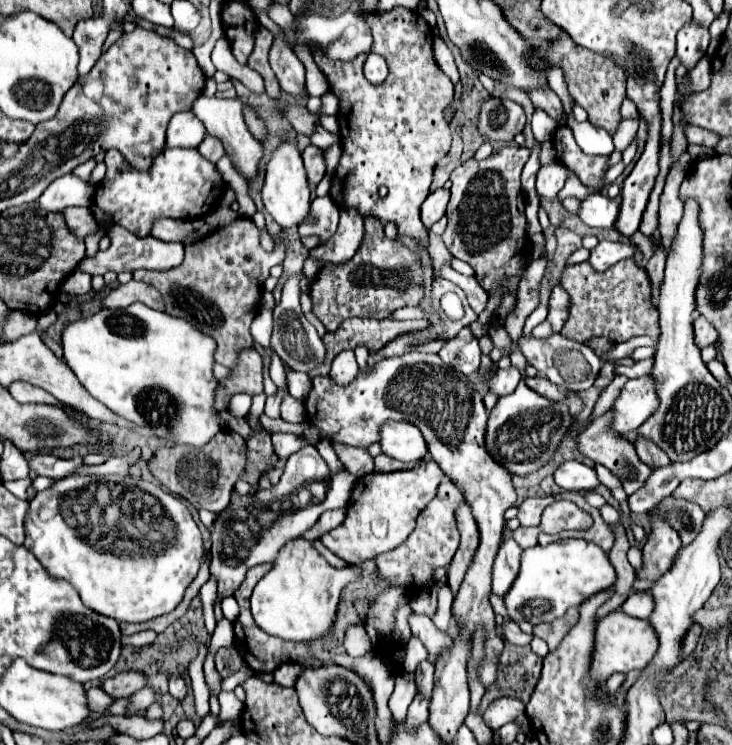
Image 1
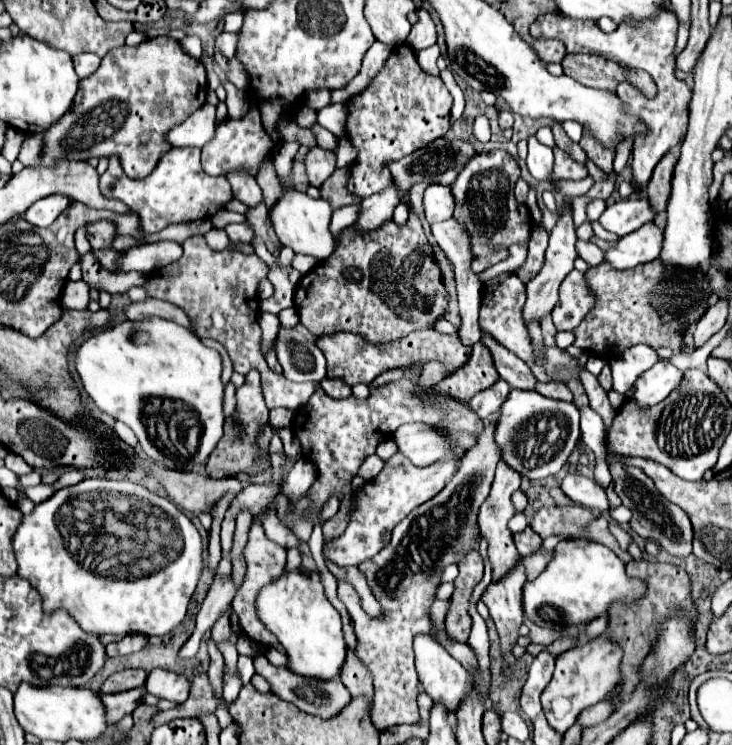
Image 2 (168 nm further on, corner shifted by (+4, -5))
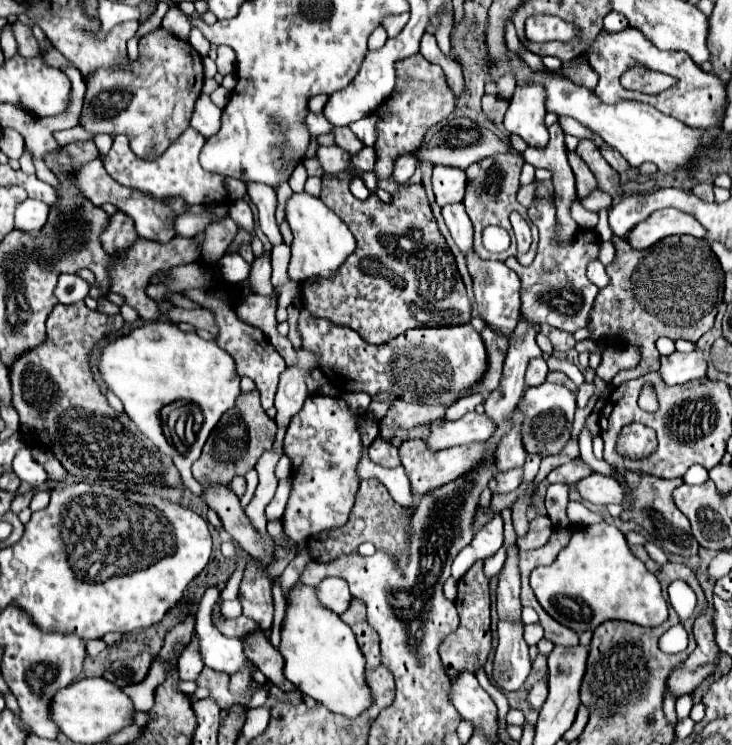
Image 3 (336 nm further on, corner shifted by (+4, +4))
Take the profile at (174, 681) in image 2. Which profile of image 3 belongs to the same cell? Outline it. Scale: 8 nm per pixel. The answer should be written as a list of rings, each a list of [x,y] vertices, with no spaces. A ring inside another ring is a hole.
[[[198,636],[192,638],[192,642],[182,650],[178,658],[178,674],[182,680],[196,680],[204,668],[204,660],[198,646]]]

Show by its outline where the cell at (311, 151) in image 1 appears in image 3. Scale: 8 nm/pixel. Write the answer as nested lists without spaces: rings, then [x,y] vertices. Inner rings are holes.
[[[320,146],[318,158],[320,158],[326,174],[336,174],[336,172],[344,172],[348,168],[352,156],[350,156],[350,152],[342,150],[338,146]]]

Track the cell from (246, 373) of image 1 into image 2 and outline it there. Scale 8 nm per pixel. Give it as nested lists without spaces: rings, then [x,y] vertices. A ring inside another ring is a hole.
[[[252,369],[246,375],[244,385],[236,389],[236,399],[238,399],[238,405],[236,405],[234,415],[226,419],[224,437],[218,441],[216,449],[212,451],[212,455],[208,457],[208,463],[206,463],[206,473],[214,479],[234,477],[240,471],[256,473],[256,467],[260,467],[260,459],[256,455],[256,431],[260,431],[260,427],[268,421],[268,407],[262,397],[260,373],[256,369]]]

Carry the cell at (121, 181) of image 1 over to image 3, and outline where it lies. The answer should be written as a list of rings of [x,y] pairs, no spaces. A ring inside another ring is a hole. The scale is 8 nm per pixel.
[[[186,128],[180,134],[180,138],[174,144],[170,144],[170,148],[162,156],[158,156],[156,160],[144,160],[144,158],[138,158],[130,150],[126,136],[116,136],[110,152],[104,158],[104,168],[116,182],[130,186],[130,188],[138,188],[142,192],[148,192],[160,200],[170,198],[170,196],[182,196],[182,198],[186,198],[188,204],[204,204],[204,206],[210,204],[212,206],[212,204],[224,204],[228,200],[236,202],[236,200],[244,198],[244,194],[246,194],[244,182],[234,180],[234,178],[230,180],[230,178],[214,174],[214,172],[206,172],[200,166],[198,154],[200,154],[200,148],[204,146],[204,142],[206,142],[206,138],[200,132],[196,132],[194,128]]]

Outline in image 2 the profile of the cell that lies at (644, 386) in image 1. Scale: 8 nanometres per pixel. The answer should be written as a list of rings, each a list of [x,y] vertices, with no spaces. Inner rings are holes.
[[[656,363],[648,371],[644,371],[634,381],[634,391],[628,395],[630,401],[634,401],[640,409],[648,409],[658,405],[670,391],[680,383],[682,371],[678,371],[670,363]]]

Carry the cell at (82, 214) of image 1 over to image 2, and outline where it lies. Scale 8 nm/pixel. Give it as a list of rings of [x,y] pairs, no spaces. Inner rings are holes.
[[[96,221],[86,225],[86,239],[90,241],[94,251],[108,247],[114,235],[116,235],[116,229],[110,221]]]

